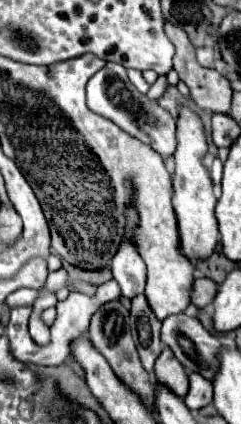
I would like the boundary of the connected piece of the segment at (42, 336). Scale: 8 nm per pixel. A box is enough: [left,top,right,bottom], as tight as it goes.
[30,315,50,345]

